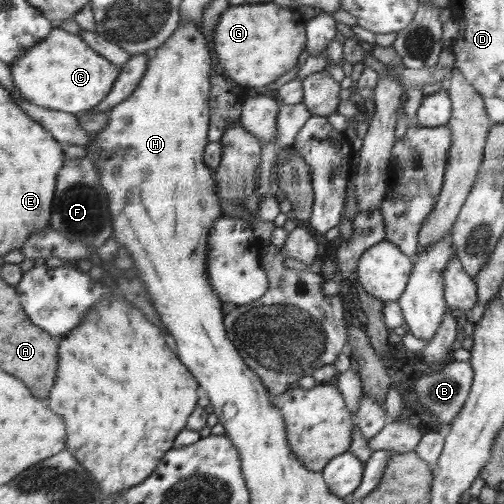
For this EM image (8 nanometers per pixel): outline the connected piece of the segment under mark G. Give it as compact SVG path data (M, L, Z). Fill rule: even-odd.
M272 2L229 6L220 15L220 22L214 30L214 52L218 67L224 68L224 74L243 86L256 90L266 88L266 84L274 82L296 66L300 52L307 45L304 21L304 18L294 18L292 6L282 7Z

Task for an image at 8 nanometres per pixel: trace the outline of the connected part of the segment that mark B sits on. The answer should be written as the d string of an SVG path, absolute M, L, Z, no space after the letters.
M452 360L448 364L428 372L428 374L422 374L419 379L415 379L414 382L414 392L416 393L416 398L420 401L421 406L426 407L430 413L435 414L439 421L444 424L452 423L454 417L458 416L461 412L462 406L466 403L468 399L471 386L473 381L473 369L470 362L457 362Z

